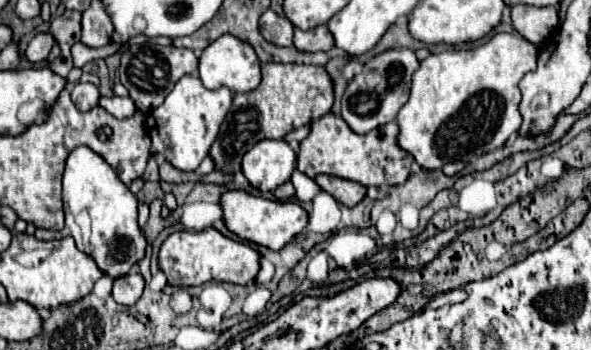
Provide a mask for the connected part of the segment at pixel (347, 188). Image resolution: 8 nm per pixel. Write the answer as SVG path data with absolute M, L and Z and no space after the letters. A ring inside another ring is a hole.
M318 174L314 180L318 182L318 186L324 192L334 196L344 206L356 206L366 196L366 188L358 182L352 182L352 180L344 180L344 178L328 176L328 174Z

